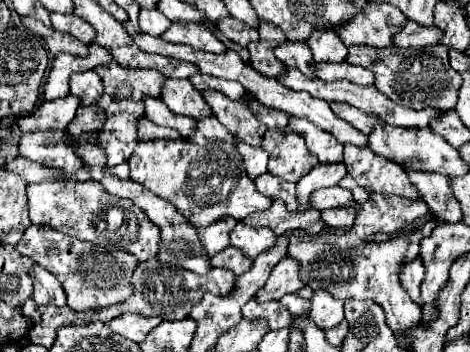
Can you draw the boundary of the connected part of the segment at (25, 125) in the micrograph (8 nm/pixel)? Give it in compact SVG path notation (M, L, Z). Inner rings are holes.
M74 95L54 99L54 101L44 101L36 111L22 115L16 119L16 125L20 127L22 133L32 133L32 131L64 131L68 123L72 121L72 115L76 115L78 99Z

